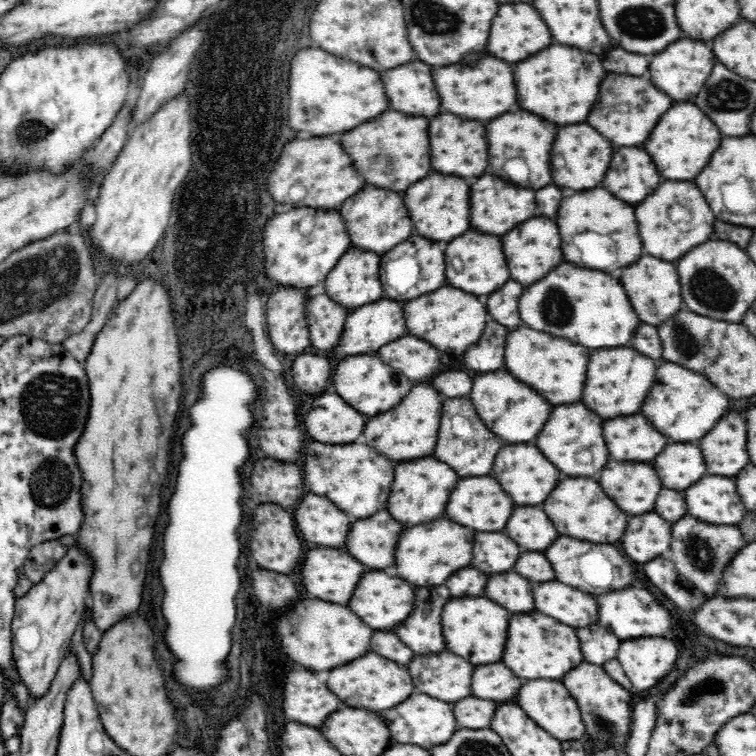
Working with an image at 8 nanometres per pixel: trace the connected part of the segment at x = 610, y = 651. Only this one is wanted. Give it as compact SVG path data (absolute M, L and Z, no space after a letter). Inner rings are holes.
M598 626L582 628L578 630L578 638L580 638L580 646L586 662L600 666L617 659L616 652L620 648L620 640L614 634L606 632L604 628L598 628Z

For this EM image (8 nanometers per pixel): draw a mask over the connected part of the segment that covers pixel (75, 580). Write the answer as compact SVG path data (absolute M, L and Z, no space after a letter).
M78 545L69 547L66 556L46 574L46 578L16 600L12 620L13 660L19 680L31 698L43 697L50 688L60 663L70 653L69 646L78 622L89 602L89 583L94 567Z

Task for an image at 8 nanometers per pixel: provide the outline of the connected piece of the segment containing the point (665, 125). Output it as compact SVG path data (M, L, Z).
M674 104L662 114L658 126L650 132L644 148L654 158L658 172L666 180L692 180L710 160L712 152L720 146L722 134L712 120L694 104Z

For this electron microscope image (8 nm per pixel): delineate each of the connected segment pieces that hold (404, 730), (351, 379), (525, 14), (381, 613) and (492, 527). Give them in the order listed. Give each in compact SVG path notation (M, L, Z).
M412 694L410 698L406 698L406 702L394 706L392 710L382 712L382 718L386 718L386 726L396 742L410 742L426 748L448 742L448 738L457 729L452 708L446 702L440 702L426 694Z
M372 354L344 358L336 366L336 372L332 378L334 378L336 394L344 398L346 404L354 406L354 410L368 416L378 416L386 410L392 410L412 390L412 382L402 372L386 366L386 362L382 362L378 356L372 356Z
M502 4L498 10L498 16L494 16L486 50L506 62L520 62L536 54L538 50L546 48L548 44L552 44L548 28L530 4Z
M374 570L372 574L364 574L358 582L358 588L354 590L354 598L348 602L350 610L354 610L370 628L374 630L386 630L402 620L408 618L414 606L414 586L410 582L404 582L400 578L392 578L380 570Z
M492 476L460 480L458 486L454 488L454 494L450 494L450 502L446 504L446 516L452 522L458 522L478 532L500 532L506 526L512 510L514 510L512 498L500 488L496 478Z

